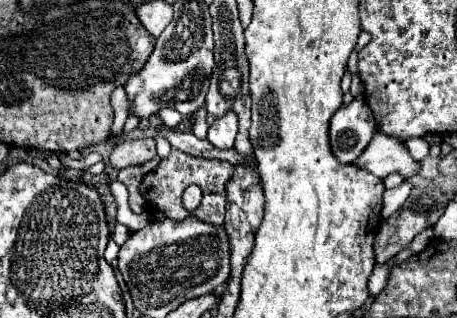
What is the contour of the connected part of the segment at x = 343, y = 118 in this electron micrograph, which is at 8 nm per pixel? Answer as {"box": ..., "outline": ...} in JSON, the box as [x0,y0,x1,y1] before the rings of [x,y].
{"box":[330,98,374,162],"outline":[[[362,98],[338,108],[330,120],[330,148],[340,162],[354,162],[372,140],[374,120]]]}

